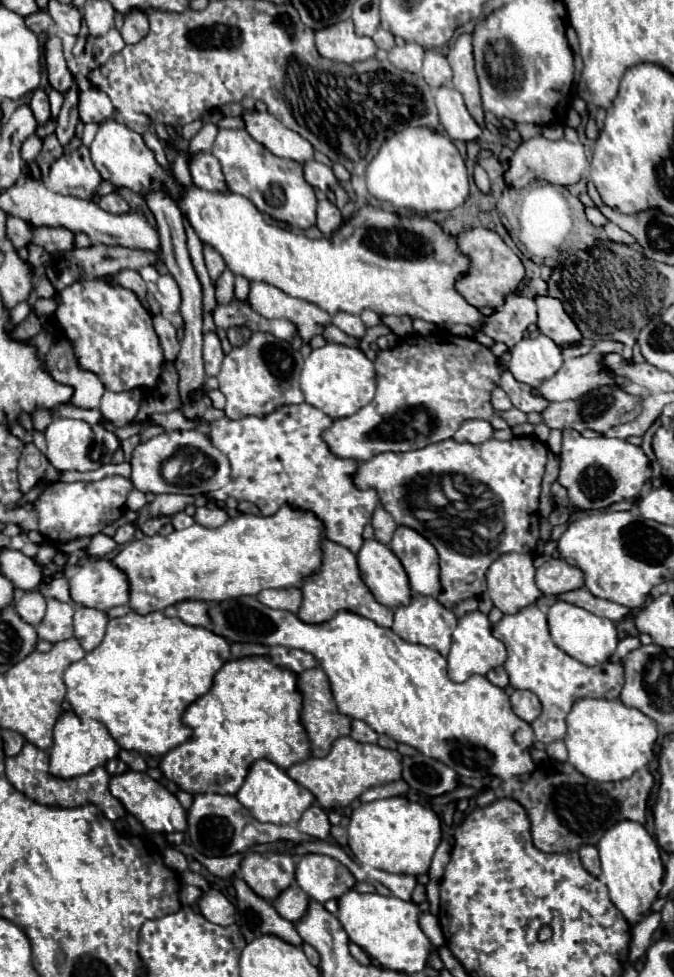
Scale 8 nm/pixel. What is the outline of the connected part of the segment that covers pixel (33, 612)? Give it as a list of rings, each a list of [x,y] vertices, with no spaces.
[[[24,593],[24,597],[14,605],[16,613],[30,625],[38,625],[46,613],[46,599],[40,593]]]

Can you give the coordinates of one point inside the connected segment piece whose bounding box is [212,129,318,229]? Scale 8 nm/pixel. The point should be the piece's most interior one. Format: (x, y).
(251, 170)

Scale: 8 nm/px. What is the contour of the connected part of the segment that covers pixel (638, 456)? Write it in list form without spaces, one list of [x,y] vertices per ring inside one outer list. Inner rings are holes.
[[[574,429],[562,433],[562,453],[558,459],[558,481],[568,489],[572,505],[580,509],[602,509],[610,503],[632,499],[642,491],[644,483],[652,479],[652,467],[642,447],[608,437],[586,439]]]

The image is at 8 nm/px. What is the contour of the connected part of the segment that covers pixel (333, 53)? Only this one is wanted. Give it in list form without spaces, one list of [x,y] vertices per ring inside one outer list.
[[[352,19],[334,23],[314,33],[316,49],[322,57],[340,63],[358,63],[374,57],[376,45],[370,37],[360,37],[354,33]]]

